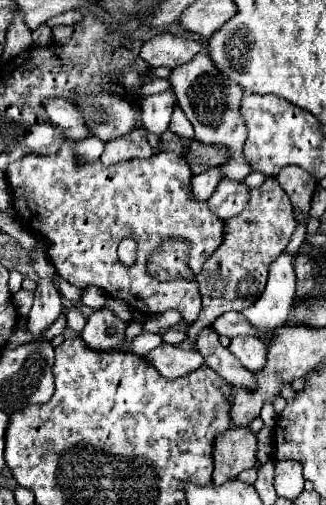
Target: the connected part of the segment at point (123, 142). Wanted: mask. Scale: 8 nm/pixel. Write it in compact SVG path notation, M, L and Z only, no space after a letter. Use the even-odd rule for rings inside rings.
M140 127L140 129L130 131L128 135L122 135L118 139L112 139L110 143L106 143L106 149L100 159L102 159L102 163L110 165L110 163L134 159L134 157L146 159L152 155L154 155L154 149L150 147L150 143L146 139L146 131Z

